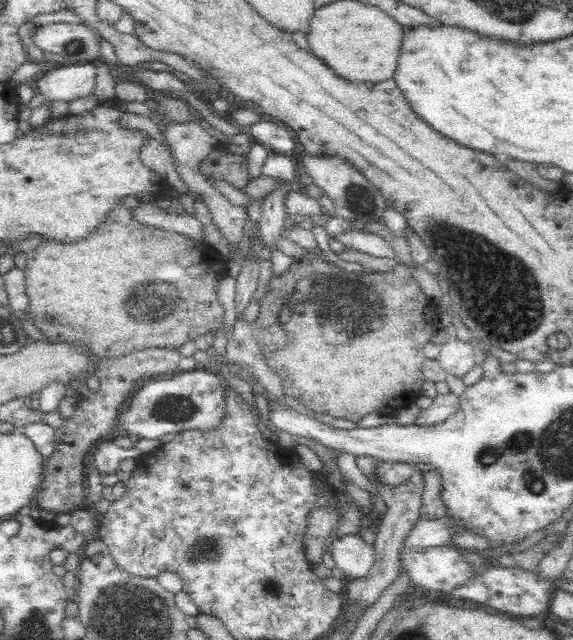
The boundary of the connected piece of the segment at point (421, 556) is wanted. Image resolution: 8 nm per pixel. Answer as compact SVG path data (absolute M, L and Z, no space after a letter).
M405 545L400 547L398 563L400 572L406 576L408 582L421 586L428 593L452 591L477 575L472 574L472 570L468 568L455 546L413 547L413 545Z

